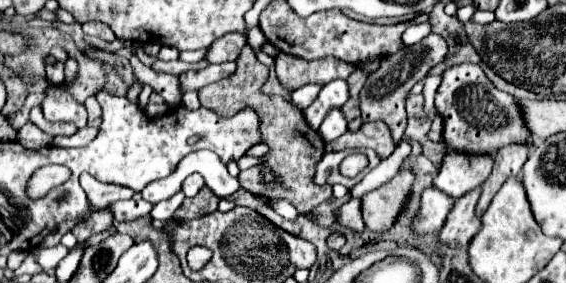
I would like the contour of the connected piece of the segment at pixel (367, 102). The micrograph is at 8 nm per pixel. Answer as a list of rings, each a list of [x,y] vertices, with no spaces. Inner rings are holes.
[[[431,33],[423,41],[417,43],[415,51],[417,51],[419,59],[411,59],[411,47],[403,47],[403,51],[397,51],[395,55],[383,59],[381,69],[367,77],[367,83],[361,91],[361,117],[363,117],[363,121],[365,123],[367,121],[383,121],[389,127],[395,143],[401,141],[405,125],[407,125],[407,119],[405,119],[405,97],[407,97],[407,93],[411,91],[411,87],[417,81],[421,81],[431,71],[433,61],[435,65],[445,59],[448,46],[443,37]]]

